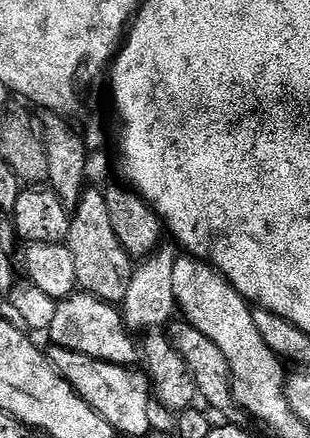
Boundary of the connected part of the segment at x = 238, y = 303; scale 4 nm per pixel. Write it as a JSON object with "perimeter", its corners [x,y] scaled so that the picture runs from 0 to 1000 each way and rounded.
{"perimeter":[[[610,582],[577,584],[555,610],[555,664],[568,664],[574,705],[597,731],[655,758],[671,774],[710,792],[732,815],[742,852],[761,852],[761,884],[752,888],[761,925],[794,947],[819,954],[832,934],[819,925],[932,925],[923,879],[903,879],[903,845],[916,840],[903,820],[877,820],[881,801],[852,797],[852,774],[826,756],[819,712],[794,680],[777,678],[735,646],[719,623],[671,596],[645,596]]]}

